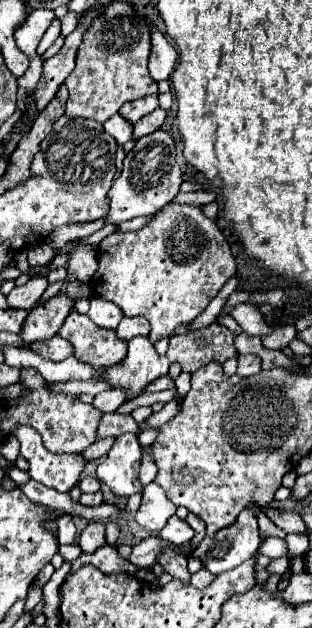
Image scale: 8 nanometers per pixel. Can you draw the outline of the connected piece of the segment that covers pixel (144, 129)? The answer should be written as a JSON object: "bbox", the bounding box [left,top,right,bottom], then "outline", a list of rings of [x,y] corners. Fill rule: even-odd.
{"bbox":[135,107,167,139],"outline":[[[157,107],[157,109],[151,111],[147,117],[143,117],[141,121],[137,121],[137,123],[135,123],[135,137],[139,139],[139,137],[143,137],[143,135],[149,135],[149,133],[157,131],[157,129],[163,125],[165,115],[167,115],[167,111],[161,109],[161,107]]]}

